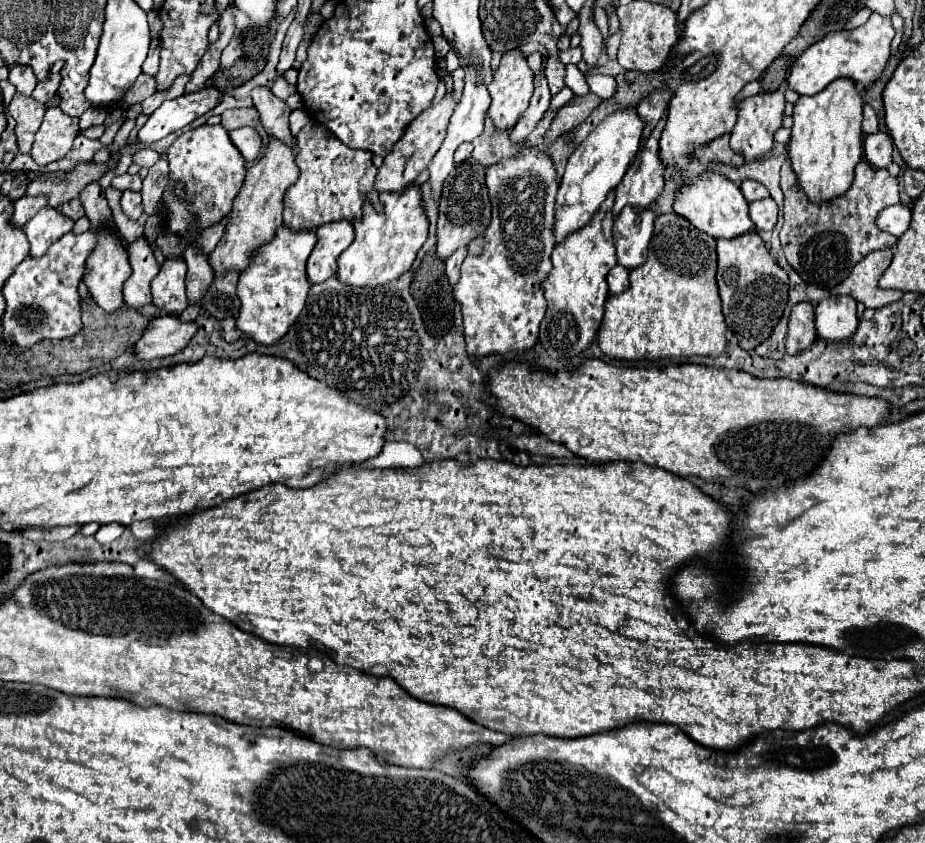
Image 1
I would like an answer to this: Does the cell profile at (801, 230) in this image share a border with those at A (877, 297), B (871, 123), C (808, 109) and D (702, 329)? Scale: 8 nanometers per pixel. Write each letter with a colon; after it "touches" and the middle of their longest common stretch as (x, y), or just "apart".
A: touches (860, 261)
B: apart
C: touches (820, 202)
D: apart

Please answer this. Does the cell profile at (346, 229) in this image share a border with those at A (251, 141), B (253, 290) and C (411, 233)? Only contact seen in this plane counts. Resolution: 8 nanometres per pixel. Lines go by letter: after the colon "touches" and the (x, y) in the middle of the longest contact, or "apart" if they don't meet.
A: apart
B: touches (307, 260)
C: touches (345, 248)

